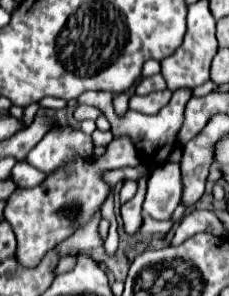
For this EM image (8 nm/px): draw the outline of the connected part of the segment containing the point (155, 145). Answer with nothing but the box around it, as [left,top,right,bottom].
[79,88,193,168]

